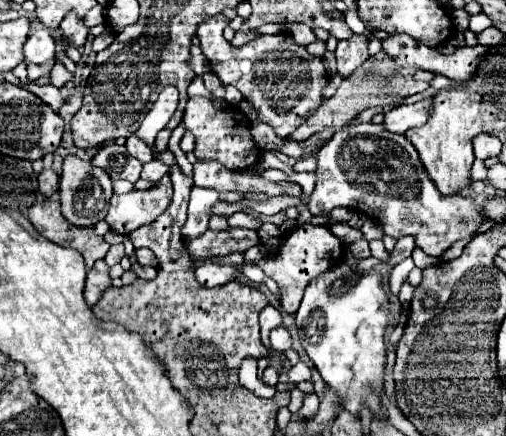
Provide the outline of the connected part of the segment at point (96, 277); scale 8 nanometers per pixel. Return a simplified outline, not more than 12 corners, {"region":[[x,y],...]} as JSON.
{"region":[[102,259],[88,271],[84,297],[90,307],[110,287],[108,265]]}

